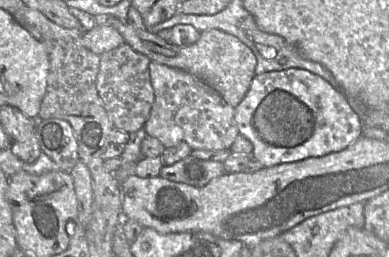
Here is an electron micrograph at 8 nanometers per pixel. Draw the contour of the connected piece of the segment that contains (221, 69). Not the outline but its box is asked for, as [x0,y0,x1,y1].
[114,18,257,107]

